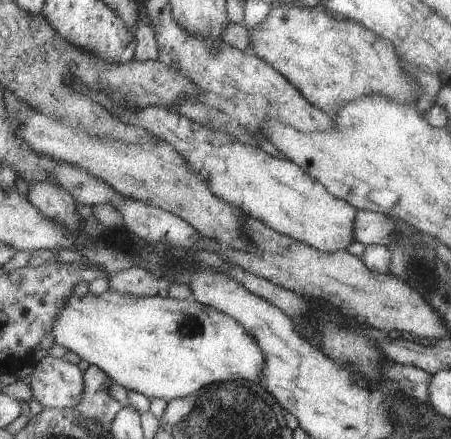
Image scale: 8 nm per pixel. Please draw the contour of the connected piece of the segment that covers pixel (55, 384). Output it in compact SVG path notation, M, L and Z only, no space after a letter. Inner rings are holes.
M46 356L34 364L29 385L43 407L76 408L86 392L84 373L62 357Z

